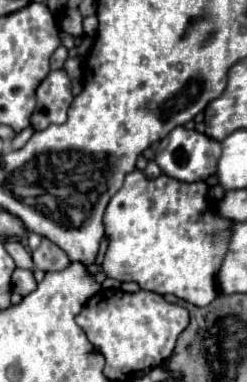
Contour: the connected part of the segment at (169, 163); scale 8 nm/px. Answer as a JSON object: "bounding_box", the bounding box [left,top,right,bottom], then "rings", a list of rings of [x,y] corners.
{"bounding_box":[155,127,221,183],"rings":[[[175,127],[165,139],[157,143],[157,149],[155,149],[155,163],[161,167],[161,171],[185,183],[205,181],[209,175],[213,175],[217,169],[219,157],[221,157],[221,143],[217,143],[215,139],[209,139],[205,133],[199,133],[195,129],[185,129],[185,127]]]}

